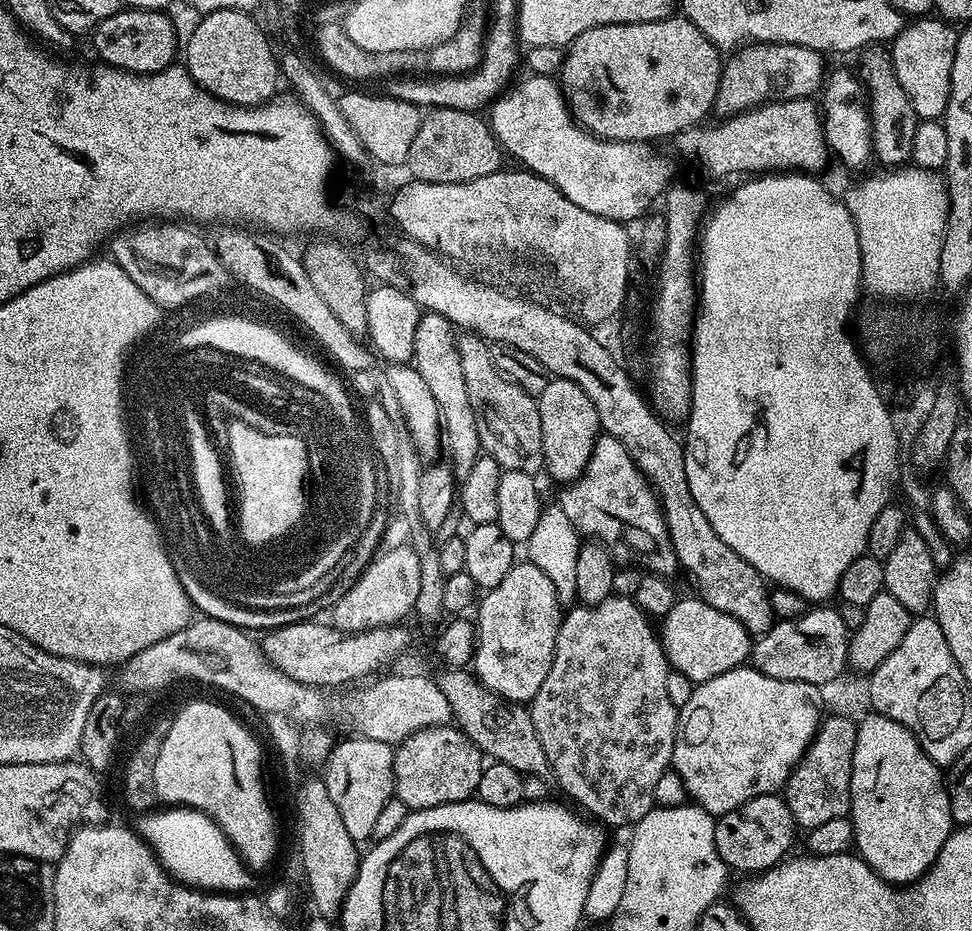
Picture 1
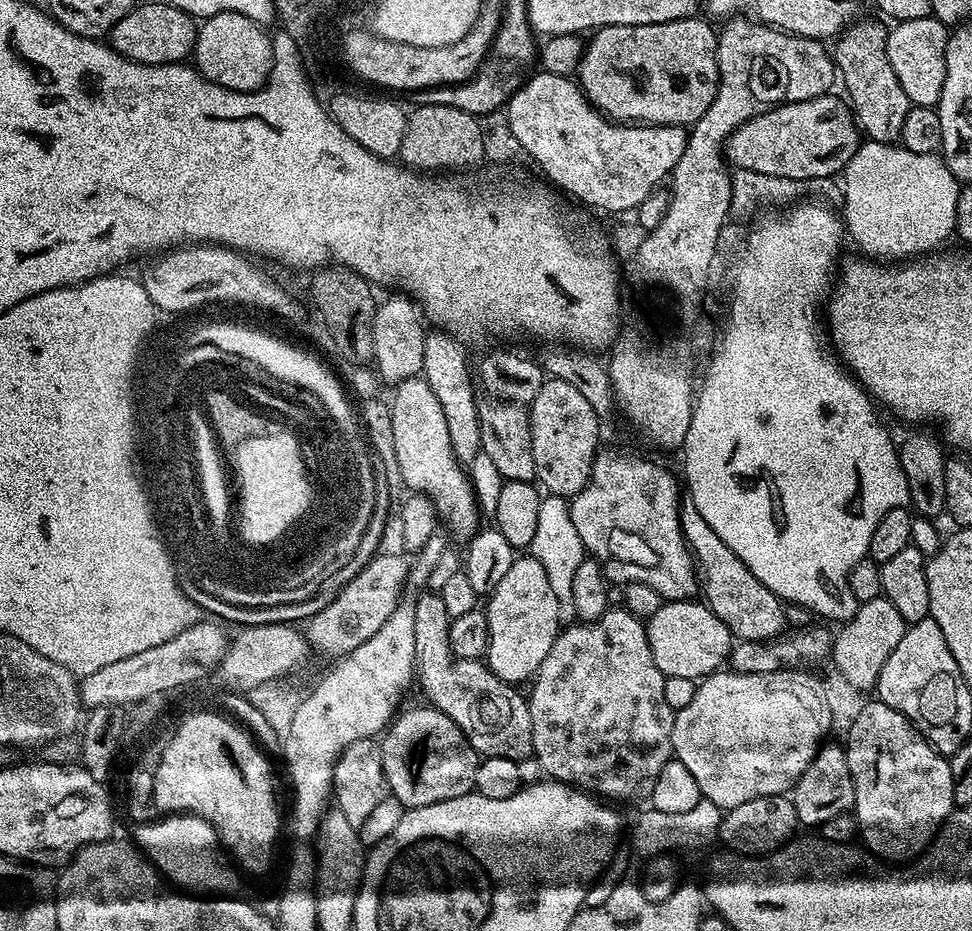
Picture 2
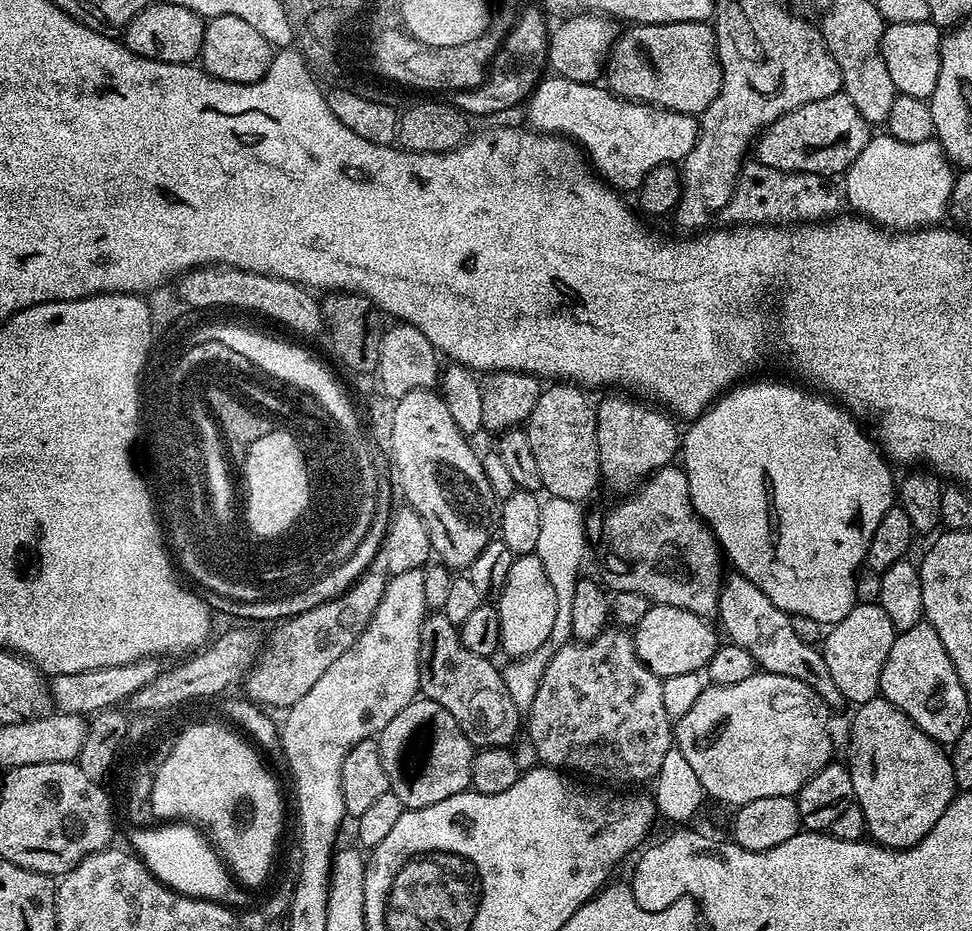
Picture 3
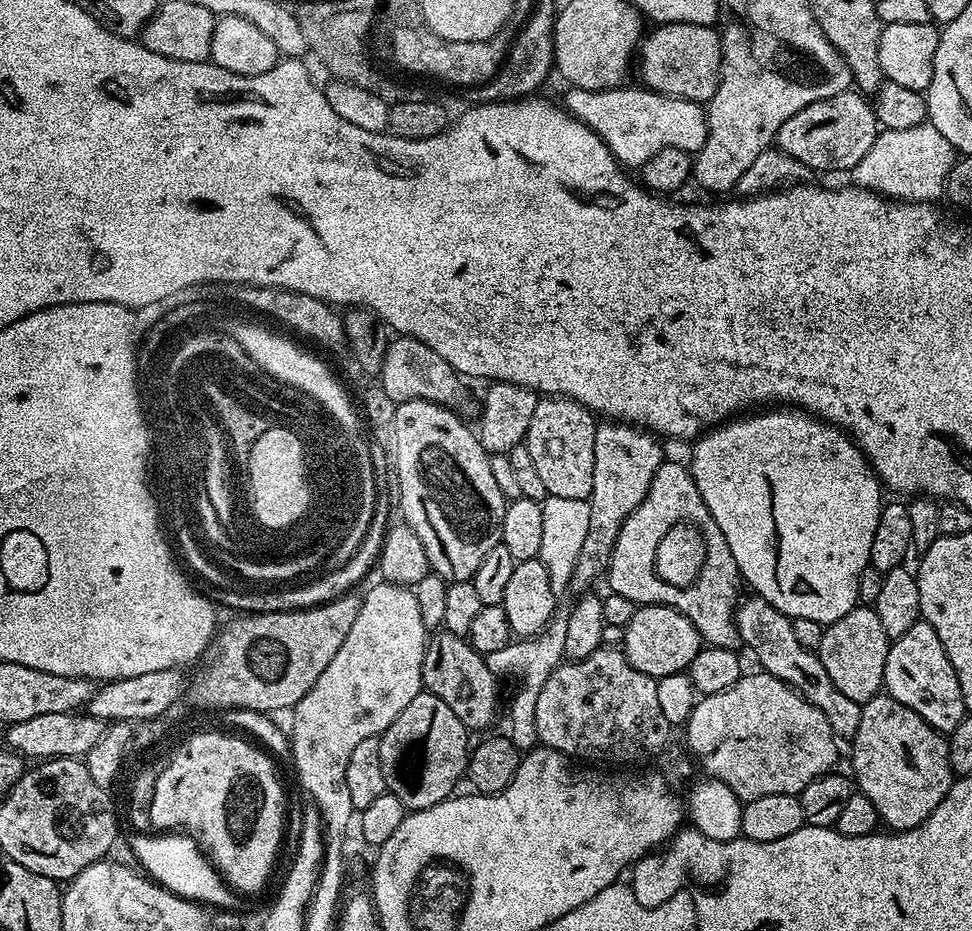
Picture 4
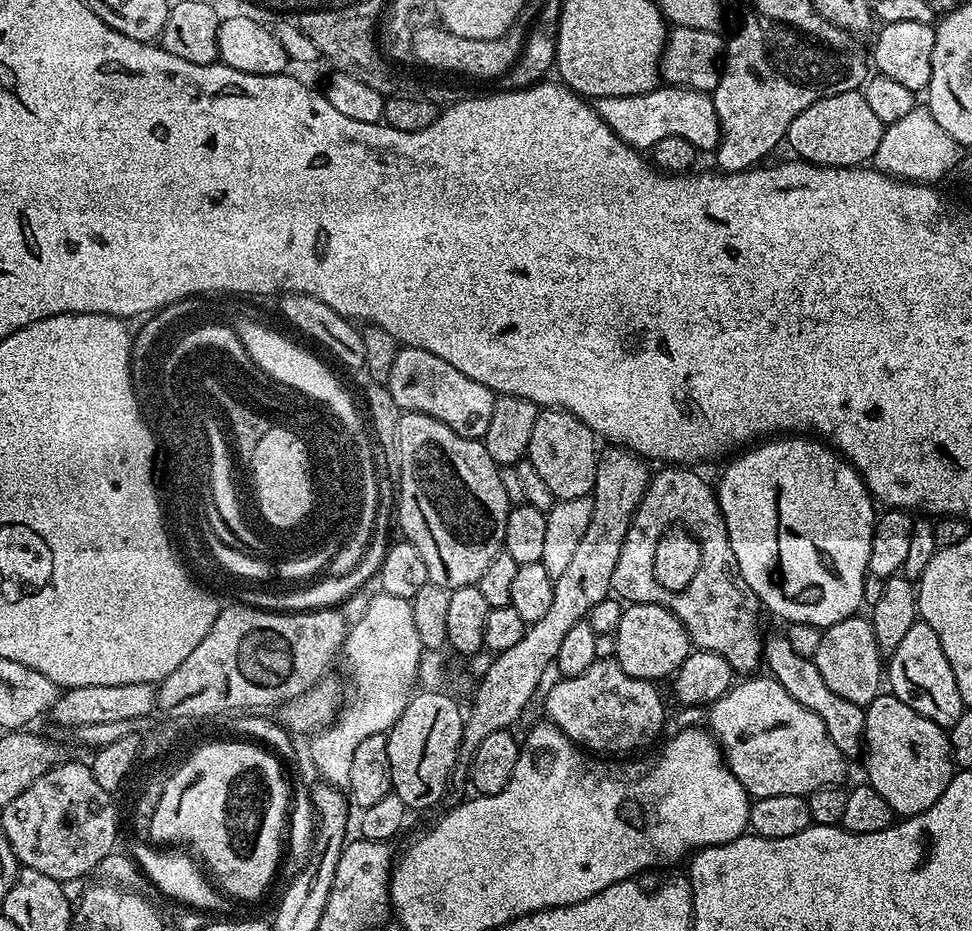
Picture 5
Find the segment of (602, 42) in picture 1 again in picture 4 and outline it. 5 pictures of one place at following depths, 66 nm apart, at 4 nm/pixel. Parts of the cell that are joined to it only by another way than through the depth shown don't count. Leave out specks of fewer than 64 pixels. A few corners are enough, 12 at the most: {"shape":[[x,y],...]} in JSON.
{"shape":[[662,24],[638,47],[643,87],[707,105],[720,81],[711,24]]}

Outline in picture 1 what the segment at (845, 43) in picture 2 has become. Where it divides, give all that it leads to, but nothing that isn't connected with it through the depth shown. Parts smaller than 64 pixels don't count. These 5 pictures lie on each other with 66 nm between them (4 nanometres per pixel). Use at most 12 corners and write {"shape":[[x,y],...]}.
{"shape":[[859,53],[872,151],[885,169],[912,159],[918,117],[891,55]]}

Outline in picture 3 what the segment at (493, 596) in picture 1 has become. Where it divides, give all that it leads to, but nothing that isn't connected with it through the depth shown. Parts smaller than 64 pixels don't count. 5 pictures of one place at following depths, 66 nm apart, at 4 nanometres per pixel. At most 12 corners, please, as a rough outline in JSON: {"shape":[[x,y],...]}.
{"shape":[[533,554],[513,559],[495,605],[505,657],[546,642],[557,617]]}

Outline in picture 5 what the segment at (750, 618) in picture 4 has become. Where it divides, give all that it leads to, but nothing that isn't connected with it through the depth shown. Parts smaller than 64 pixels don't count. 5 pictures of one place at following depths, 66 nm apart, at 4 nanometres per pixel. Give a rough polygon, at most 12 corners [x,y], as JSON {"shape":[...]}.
{"shape":[[783,634],[765,635],[762,660],[814,710],[846,758],[864,747],[864,709],[834,694],[815,659],[790,650]]}

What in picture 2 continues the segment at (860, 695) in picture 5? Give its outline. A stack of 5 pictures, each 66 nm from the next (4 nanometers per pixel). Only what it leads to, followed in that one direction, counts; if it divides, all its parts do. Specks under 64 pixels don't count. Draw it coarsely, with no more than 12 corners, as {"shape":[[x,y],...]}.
{"shape":[[884,595],[839,625],[830,664],[871,693],[902,642],[902,614]]}

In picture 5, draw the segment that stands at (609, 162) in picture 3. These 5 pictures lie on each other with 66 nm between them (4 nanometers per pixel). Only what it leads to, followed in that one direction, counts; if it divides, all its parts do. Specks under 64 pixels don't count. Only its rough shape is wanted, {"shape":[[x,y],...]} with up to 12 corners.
{"shape":[[659,86],[594,107],[637,150],[671,136],[720,145],[707,92]]}

